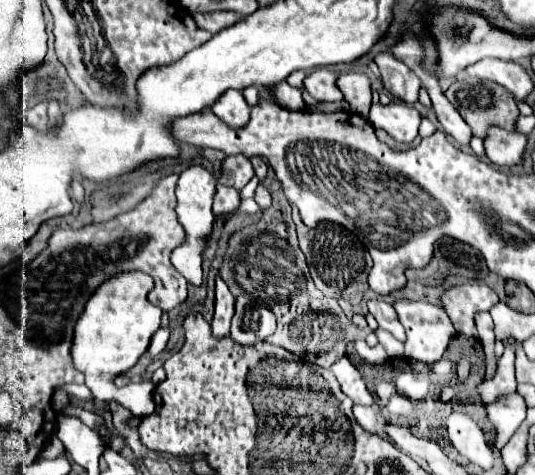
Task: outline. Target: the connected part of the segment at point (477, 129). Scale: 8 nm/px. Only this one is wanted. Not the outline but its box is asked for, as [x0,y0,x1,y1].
[445,78,519,140]

